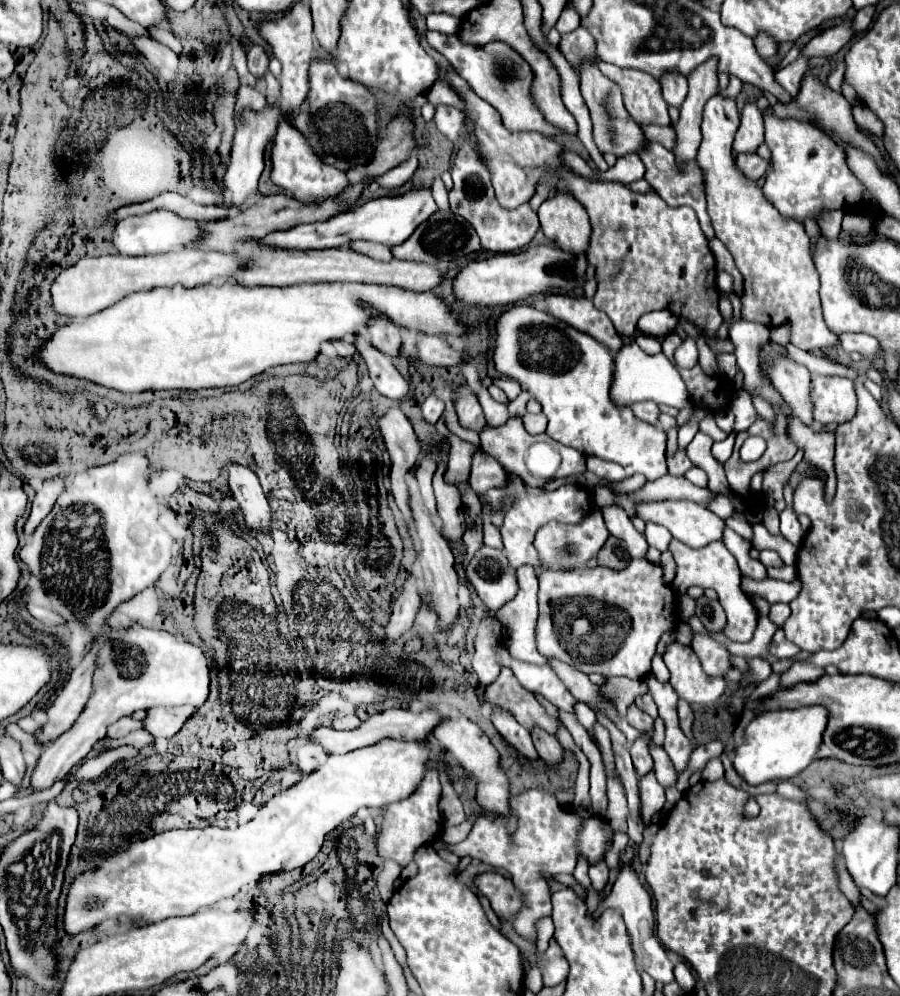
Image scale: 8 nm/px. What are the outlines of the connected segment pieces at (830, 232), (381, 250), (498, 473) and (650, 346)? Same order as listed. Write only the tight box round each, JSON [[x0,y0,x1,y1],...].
[[821,210,845,238],[349,240,393,260],[471,450,505,496],[635,334,661,354]]

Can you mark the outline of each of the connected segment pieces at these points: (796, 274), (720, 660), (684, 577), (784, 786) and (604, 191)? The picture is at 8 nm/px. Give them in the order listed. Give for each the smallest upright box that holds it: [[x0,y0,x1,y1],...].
[[697,96,839,350],[692,633,731,676],[669,540,757,642],[776,781,808,802],[559,174,723,336]]

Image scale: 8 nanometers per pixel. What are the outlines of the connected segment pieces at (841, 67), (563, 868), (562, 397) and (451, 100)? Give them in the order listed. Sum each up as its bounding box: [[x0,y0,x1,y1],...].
[[827,60,845,94],[449,790,613,942],[495,306,667,480],[427,78,465,110]]

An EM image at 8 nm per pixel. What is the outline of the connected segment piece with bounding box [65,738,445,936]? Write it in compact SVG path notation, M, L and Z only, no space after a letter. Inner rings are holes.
M387 738L375 746L359 748L343 756L329 756L329 760L317 772L301 778L291 788L273 796L269 800L269 826L265 820L265 826L249 822L235 830L169 830L165 834L133 842L125 852L105 858L97 870L87 870L75 878L67 896L65 932L75 936L81 930L99 926L107 920L117 922L121 916L139 918L143 924L165 920L169 916L189 916L223 898L235 896L245 886L255 886L267 874L303 868L317 856L325 836L339 826L339 820L345 822L347 818L355 816L359 808L383 808L391 802L409 798L429 770L427 760L431 758L445 762L445 754L435 738L427 742L399 742Z

